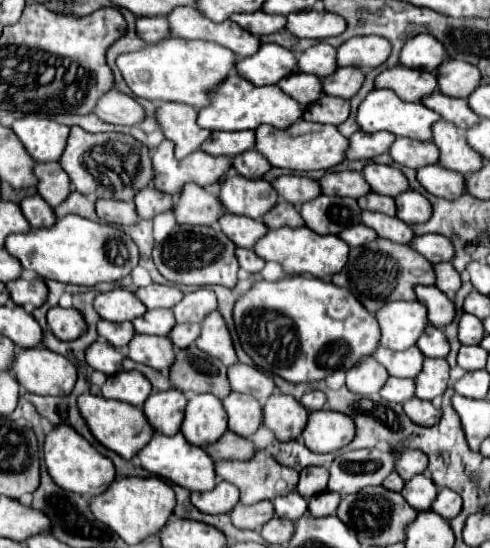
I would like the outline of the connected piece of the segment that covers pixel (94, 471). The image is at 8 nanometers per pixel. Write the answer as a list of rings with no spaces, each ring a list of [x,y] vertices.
[[[65,423],[53,427],[45,435],[43,459],[49,475],[53,477],[53,481],[57,481],[57,485],[61,485],[61,489],[69,489],[83,497],[95,497],[103,493],[109,487],[109,483],[115,479],[115,467],[111,459],[103,457],[87,439],[83,439],[77,431],[73,431]]]

